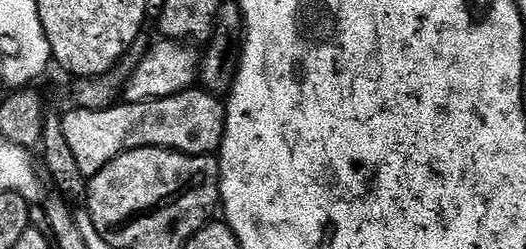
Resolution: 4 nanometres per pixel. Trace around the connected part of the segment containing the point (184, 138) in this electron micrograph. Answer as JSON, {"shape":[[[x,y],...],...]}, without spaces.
{"shape":[[[190,89],[179,95],[147,103],[120,102],[103,111],[75,107],[62,116],[65,141],[73,149],[73,157],[81,173],[96,175],[126,151],[142,147],[163,147],[167,151],[182,151],[184,155],[210,155],[223,144],[227,124],[227,108],[211,92]]]}

